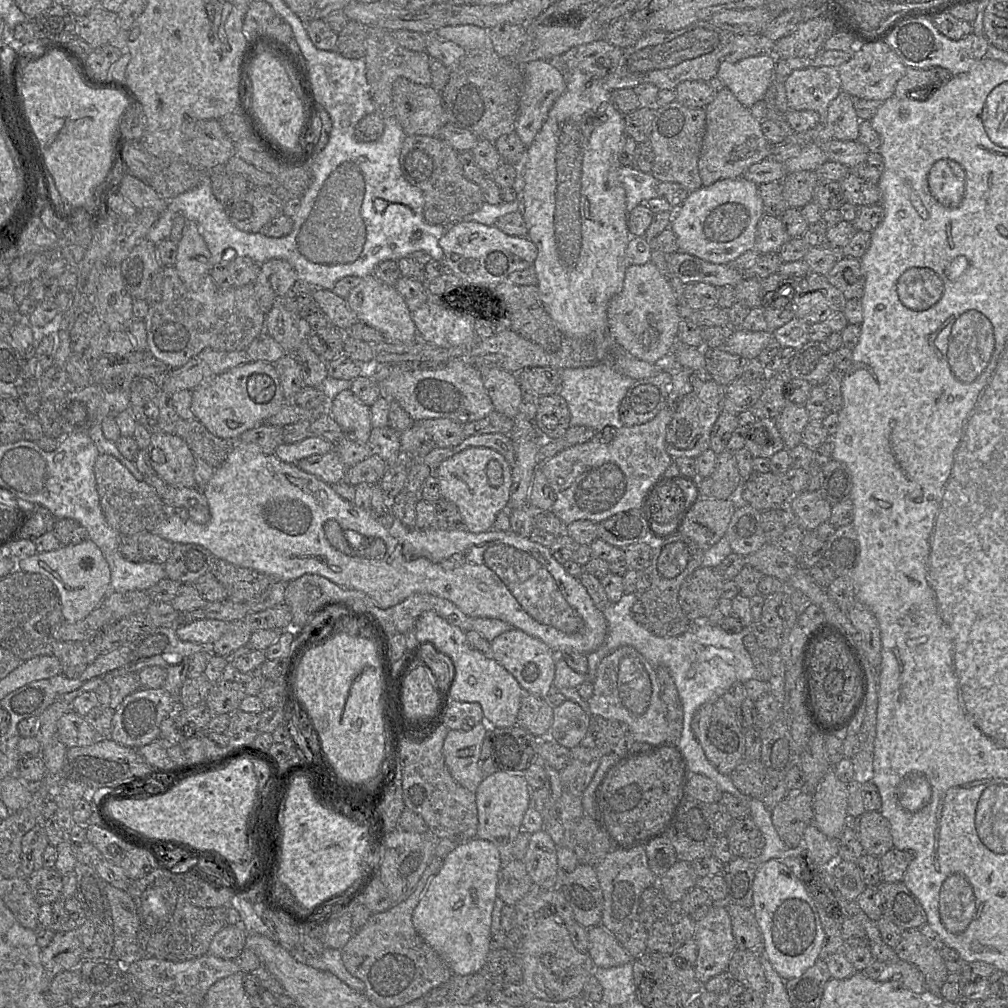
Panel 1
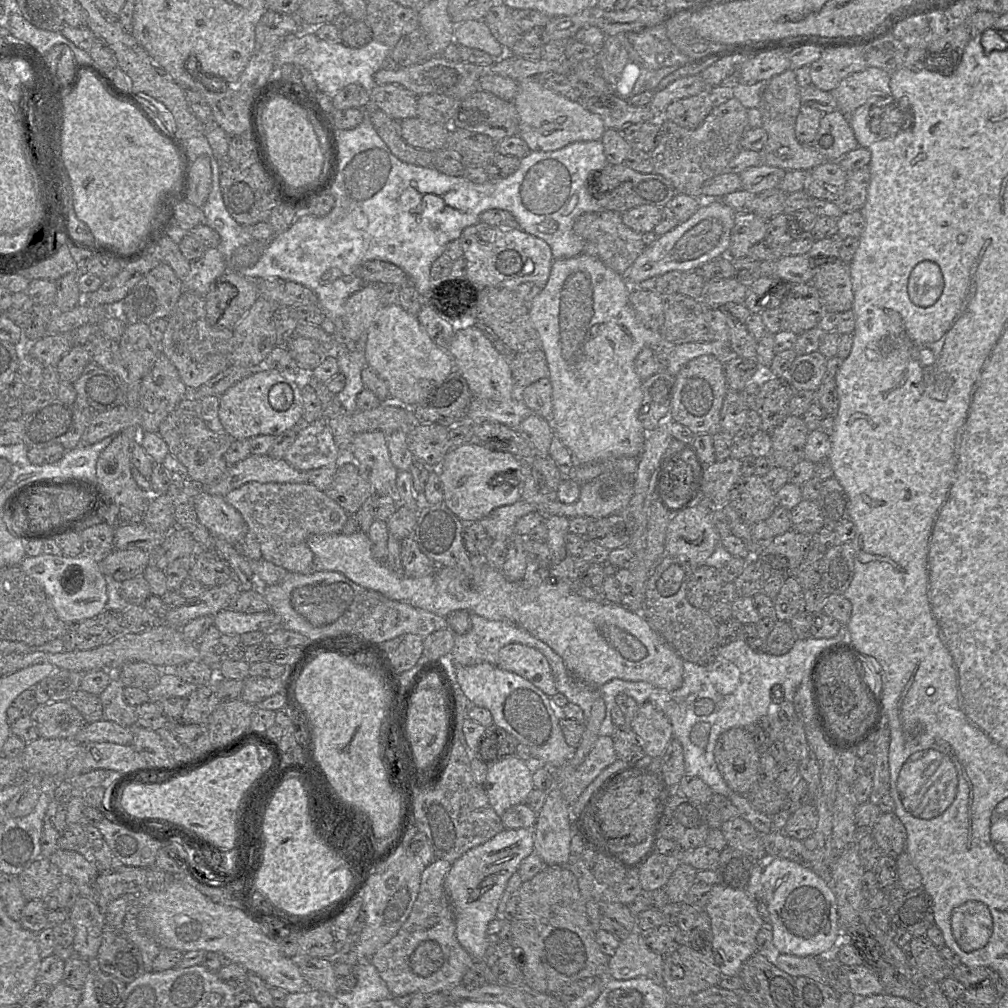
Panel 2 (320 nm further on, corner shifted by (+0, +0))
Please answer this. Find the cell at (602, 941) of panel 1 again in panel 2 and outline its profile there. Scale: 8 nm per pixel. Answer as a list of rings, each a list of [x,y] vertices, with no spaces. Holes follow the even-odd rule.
[[[639,930],[631,931],[623,940],[607,966],[607,976],[616,980],[646,977],[664,985],[664,956],[652,951]]]

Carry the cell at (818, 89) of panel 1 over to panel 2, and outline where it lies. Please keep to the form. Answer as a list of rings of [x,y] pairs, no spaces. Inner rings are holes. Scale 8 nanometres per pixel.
[[[863,46],[822,50],[820,58],[809,65],[811,83],[821,90],[832,91],[842,79],[867,67]]]

